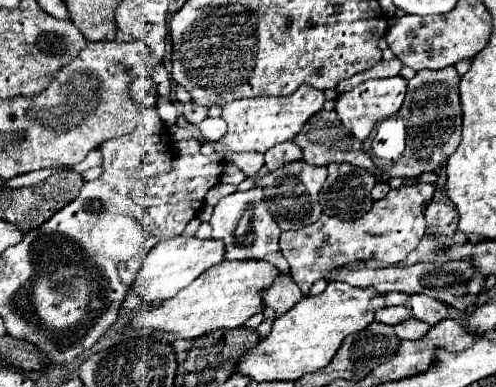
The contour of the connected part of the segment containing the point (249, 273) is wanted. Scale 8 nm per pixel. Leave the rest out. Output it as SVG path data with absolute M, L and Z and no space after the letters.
M223 261L211 269L207 269L203 275L199 275L189 287L179 291L179 295L165 299L159 307L135 313L125 329L155 329L163 333L171 333L181 339L193 339L199 335L205 335L215 329L233 329L243 323L253 313L259 313L263 309L263 301L259 297L259 291L269 287L273 279L277 277L279 269L265 261Z

